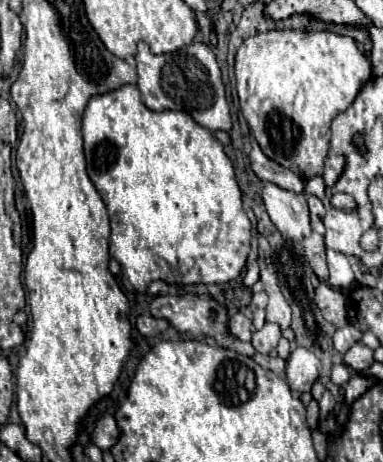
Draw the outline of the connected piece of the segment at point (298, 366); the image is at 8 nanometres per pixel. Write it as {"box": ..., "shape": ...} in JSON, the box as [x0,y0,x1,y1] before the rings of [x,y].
{"box":[286,347,320,393],"shape":[[[294,347],[288,359],[288,373],[286,373],[290,389],[298,393],[310,391],[318,375],[320,375],[320,359],[304,347]]]}

